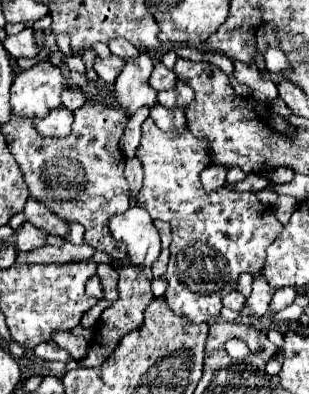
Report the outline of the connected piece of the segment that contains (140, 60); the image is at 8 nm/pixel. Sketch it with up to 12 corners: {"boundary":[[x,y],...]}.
{"boundary":[[152,59],[126,61],[114,83],[114,97],[132,117],[140,107],[156,107],[148,85]]}

